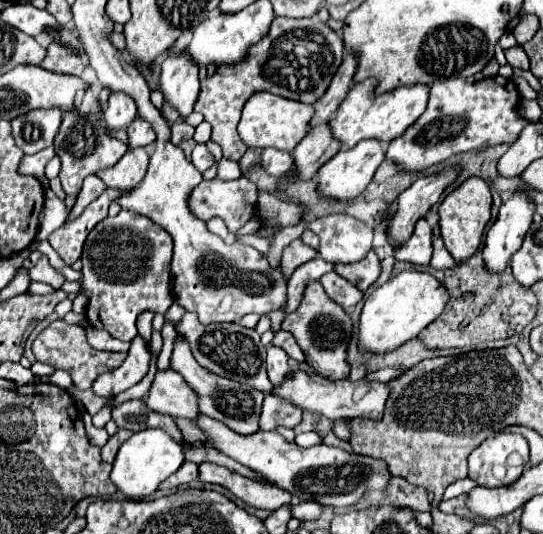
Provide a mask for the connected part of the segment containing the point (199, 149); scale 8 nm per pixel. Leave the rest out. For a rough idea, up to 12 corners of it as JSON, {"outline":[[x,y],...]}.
{"outline":[[204,144],[192,152],[192,164],[206,172],[214,164],[214,156]]}

